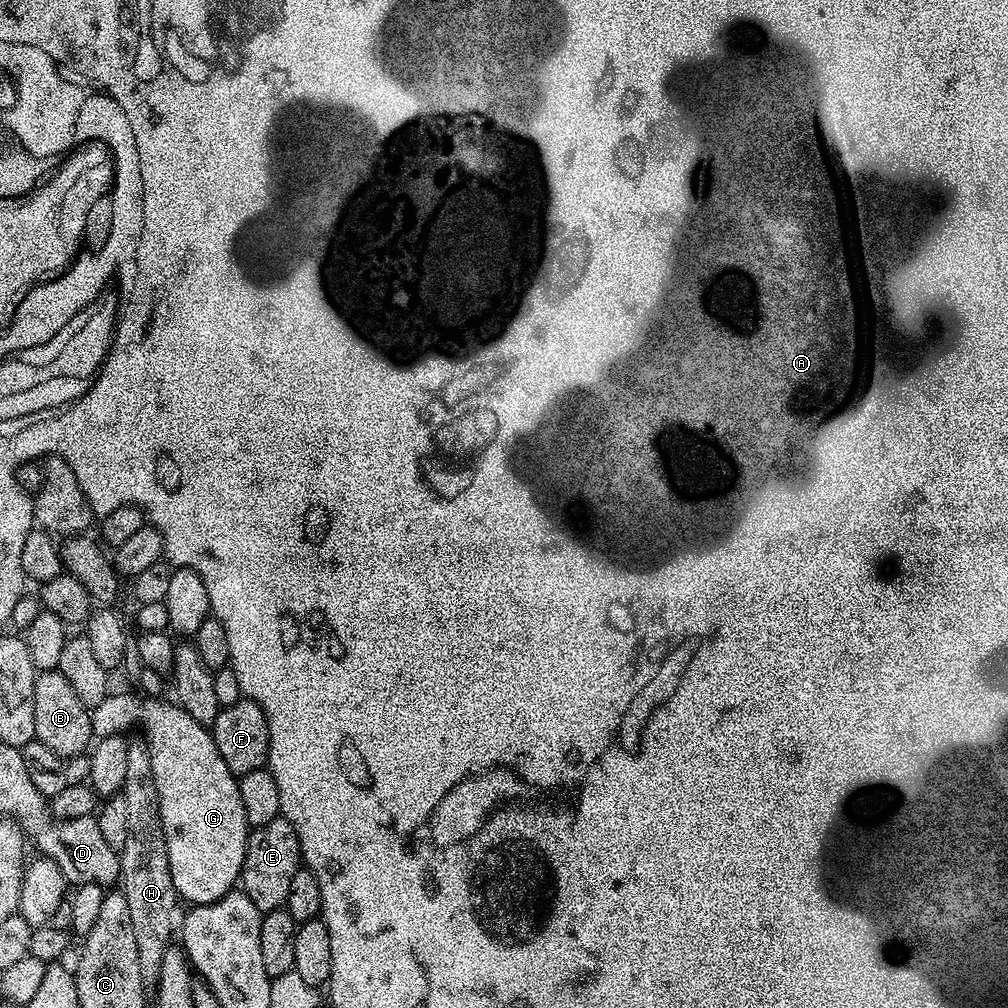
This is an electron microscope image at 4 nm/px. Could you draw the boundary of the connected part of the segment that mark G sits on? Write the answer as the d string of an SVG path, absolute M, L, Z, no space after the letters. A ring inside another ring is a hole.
M120 692L117 696L116 693L110 694L97 708L91 709L92 731L97 737L119 736L131 733L131 728L135 724L140 724L141 730L144 731L142 739L150 750L150 767L154 769L154 786L158 786L158 806L160 807L162 834L166 834L166 854L170 858L170 878L174 878L176 895L181 901L189 900L187 903L192 906L218 902L227 892L233 891L237 887L242 862L246 858L250 826L246 822L246 810L242 810L242 794L238 794L239 779L232 773L230 766L226 766L226 762L222 762L222 754L218 754L218 746L214 746L212 733L205 725L194 722L194 718L190 718L190 714L186 714L186 710L182 710L179 704L175 702L167 704L167 699L164 698L145 698L140 694L135 695L131 696L128 692Z

